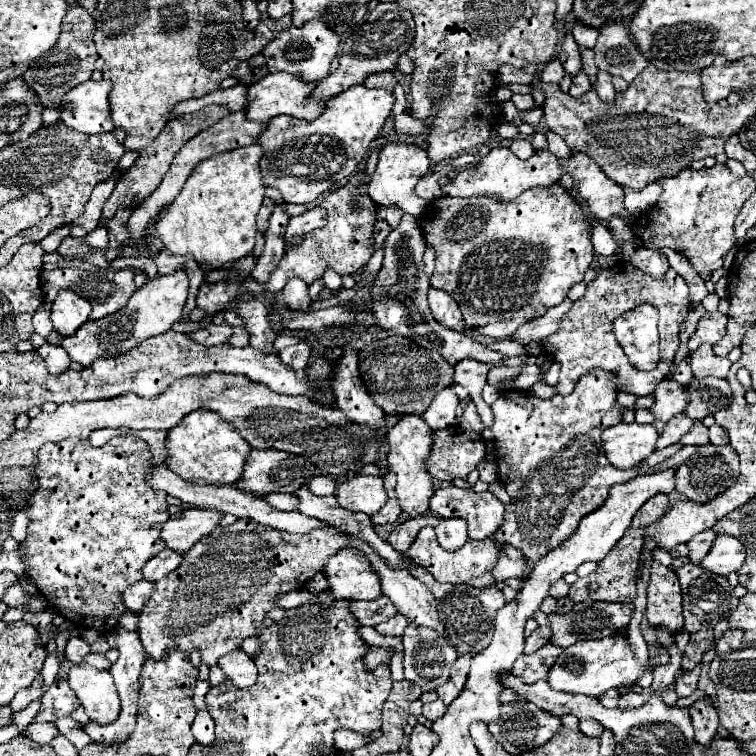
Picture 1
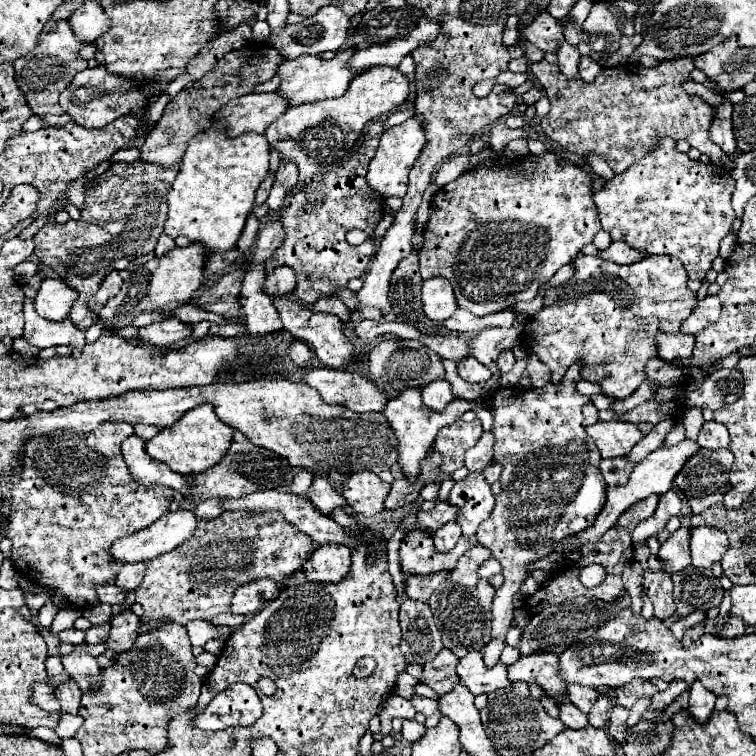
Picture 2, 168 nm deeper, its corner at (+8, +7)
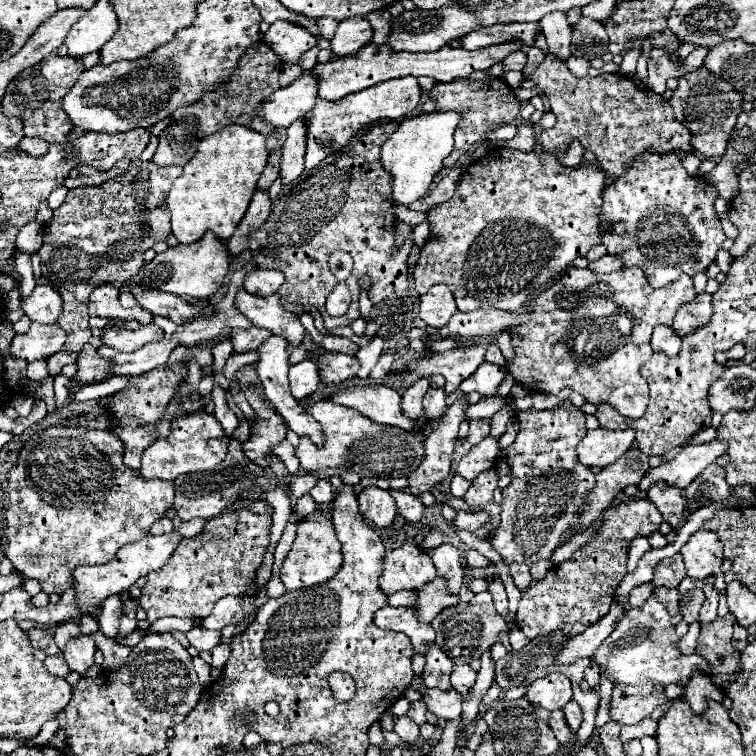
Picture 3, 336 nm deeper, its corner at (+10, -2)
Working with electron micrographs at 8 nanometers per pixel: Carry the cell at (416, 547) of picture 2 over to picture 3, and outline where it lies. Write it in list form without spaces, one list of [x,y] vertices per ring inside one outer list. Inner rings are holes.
[[[402,544],[396,550],[386,552],[380,588],[386,594],[398,590],[420,590],[438,576],[430,554],[418,546]]]

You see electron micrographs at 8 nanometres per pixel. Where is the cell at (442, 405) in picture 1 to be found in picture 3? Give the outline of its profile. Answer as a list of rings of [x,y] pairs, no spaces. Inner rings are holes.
[[[428,388],[428,392],[424,394],[424,412],[430,420],[434,418],[440,418],[444,412],[446,412],[446,392],[444,390],[438,390],[438,388]]]

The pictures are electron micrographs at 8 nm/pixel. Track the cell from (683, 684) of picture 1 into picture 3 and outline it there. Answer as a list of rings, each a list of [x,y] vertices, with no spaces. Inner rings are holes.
[[[670,702],[662,704],[662,706],[656,706],[654,712],[650,716],[646,716],[644,720],[640,720],[638,724],[634,726],[622,726],[622,742],[626,742],[628,738],[642,738],[642,736],[654,736],[656,734],[656,726],[658,726],[658,720],[662,718],[662,714],[668,710]]]

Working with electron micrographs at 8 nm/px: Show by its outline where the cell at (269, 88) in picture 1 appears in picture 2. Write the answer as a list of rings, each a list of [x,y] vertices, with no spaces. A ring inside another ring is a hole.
[[[344,49],[344,51],[338,51],[334,59],[326,61],[326,59],[320,59],[316,55],[300,55],[298,59],[292,59],[292,61],[284,61],[280,65],[280,89],[278,93],[286,93],[290,97],[290,107],[294,105],[304,105],[304,103],[316,103],[316,101],[322,101],[322,99],[334,99],[334,97],[342,97],[350,85],[350,81],[360,75],[362,71],[366,69],[352,69],[348,65],[348,59],[354,55],[352,49]]]

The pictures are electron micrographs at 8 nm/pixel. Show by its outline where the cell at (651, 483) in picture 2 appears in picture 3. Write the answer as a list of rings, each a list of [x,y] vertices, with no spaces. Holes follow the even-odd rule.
[[[712,440],[700,446],[684,446],[682,452],[670,462],[660,464],[658,468],[650,468],[638,484],[638,490],[650,490],[656,482],[666,482],[674,488],[686,488],[708,464],[712,464],[720,454],[726,452],[726,444],[720,440]]]

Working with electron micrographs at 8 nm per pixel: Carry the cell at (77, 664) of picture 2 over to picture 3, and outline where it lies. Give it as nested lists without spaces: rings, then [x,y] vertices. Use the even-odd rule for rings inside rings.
[[[82,634],[74,640],[70,640],[62,654],[64,654],[64,660],[66,660],[68,668],[82,676],[94,664],[94,652],[96,652],[94,642],[90,640],[90,636]]]

